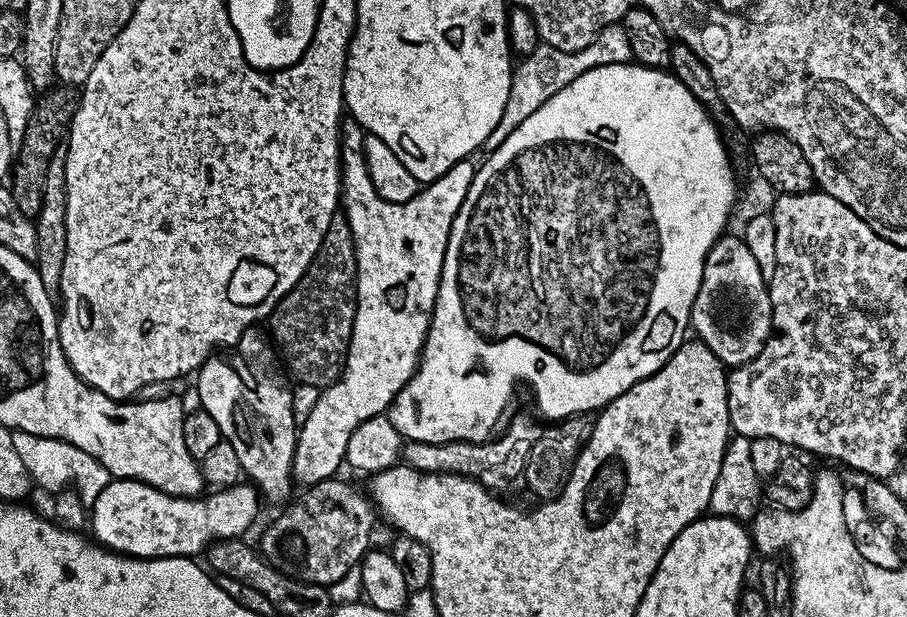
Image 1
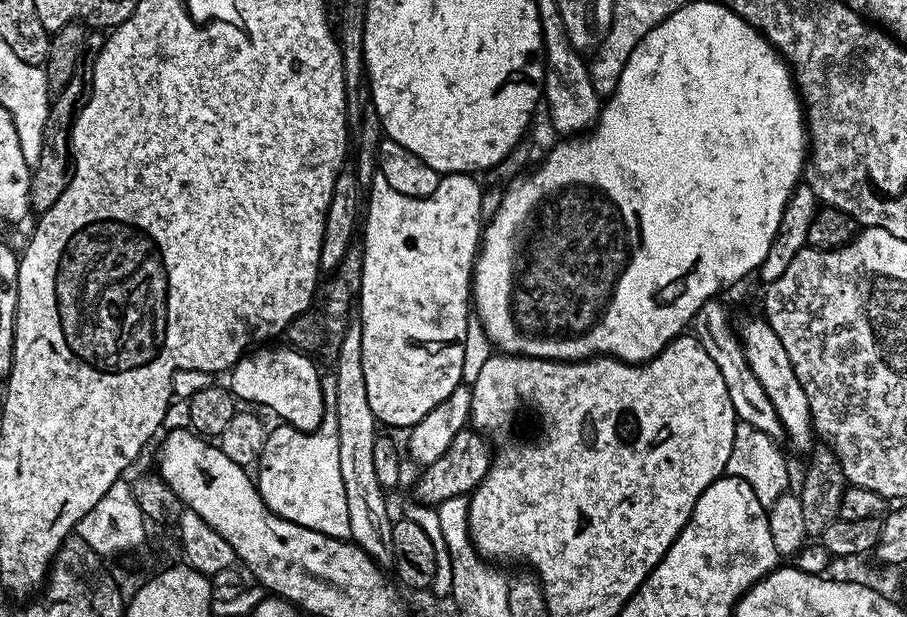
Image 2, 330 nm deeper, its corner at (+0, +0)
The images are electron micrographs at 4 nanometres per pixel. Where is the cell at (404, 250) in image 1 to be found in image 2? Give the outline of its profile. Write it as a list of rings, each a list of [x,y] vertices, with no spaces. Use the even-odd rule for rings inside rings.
[[[454,172],[445,175],[441,179],[438,190],[425,200],[419,200],[413,196],[398,194],[378,174],[372,179],[368,192],[368,217],[362,220],[362,232],[364,228],[364,244],[362,243],[362,255],[364,265],[360,271],[360,294],[358,297],[358,323],[362,330],[362,371],[366,374],[366,398],[370,402],[370,410],[374,410],[377,421],[381,425],[389,424],[392,428],[404,428],[411,430],[438,402],[450,398],[450,394],[456,388],[461,387],[464,376],[464,343],[468,340],[468,312],[470,316],[470,297],[472,294],[472,270],[476,267],[476,258],[482,239],[482,184],[479,184],[475,175],[466,172]]]

